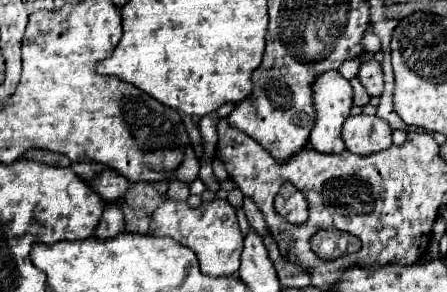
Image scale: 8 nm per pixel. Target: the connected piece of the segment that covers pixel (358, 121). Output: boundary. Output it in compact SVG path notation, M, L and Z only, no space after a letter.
M356 115L348 117L342 129L346 149L354 155L372 155L392 145L392 129L380 117Z

